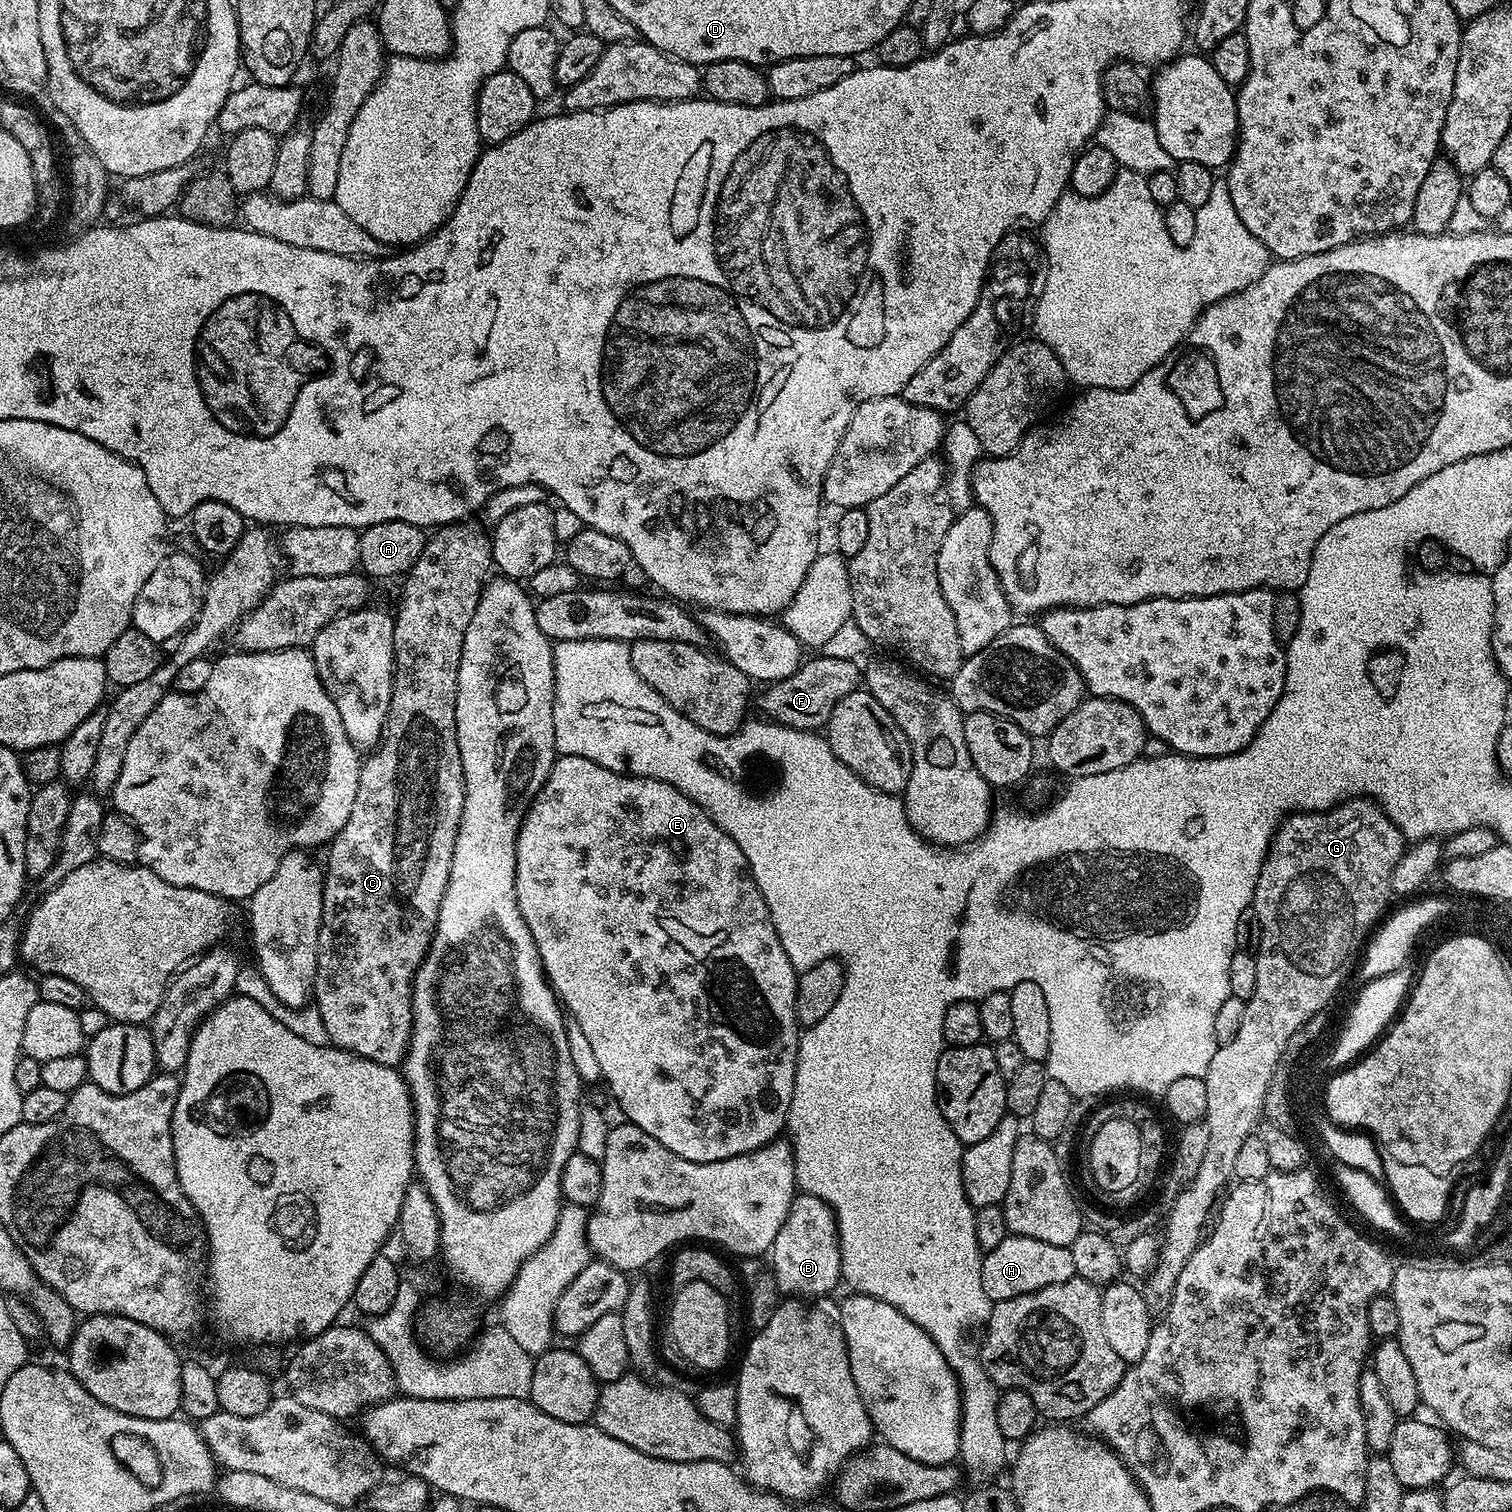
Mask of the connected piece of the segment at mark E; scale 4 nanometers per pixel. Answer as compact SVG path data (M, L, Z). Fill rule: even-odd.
M560 756L556 763L552 765L546 782L540 787L540 793L529 803L528 811L524 814L524 821L520 827L518 842L516 843L516 897L518 898L522 918L536 943L536 952L540 955L540 964L544 968L545 976L548 977L548 983L552 985L552 990L556 993L561 1005L566 1009L567 1015L576 1020L578 1026L582 1026L582 1031L586 1034L587 1040L590 1041L590 1047L593 1048L594 1055L596 1055L601 1081L605 1085L608 1083L608 1088L612 1091L617 1106L624 1111L623 1119L627 1123L646 1130L646 1134L650 1134L650 1138L658 1138L658 1142L662 1142L662 1146L666 1146L666 1150L670 1150L674 1155L699 1164L718 1162L726 1158L734 1158L743 1152L753 1152L764 1144L771 1144L785 1131L790 1102L794 1098L796 1059L798 1058L802 1035L802 1025L796 1018L796 981L798 973L796 967L790 962L790 958L786 958L786 950L782 950L782 942L774 930L770 910L766 906L754 878L749 873L748 863L738 846L738 842L734 842L734 838L730 838L730 834L726 834L720 829L703 808L699 808L689 796L682 794L677 788L661 780L646 778L645 776L629 776L614 770L606 770L606 766L598 766L598 762L590 762L590 758Z

